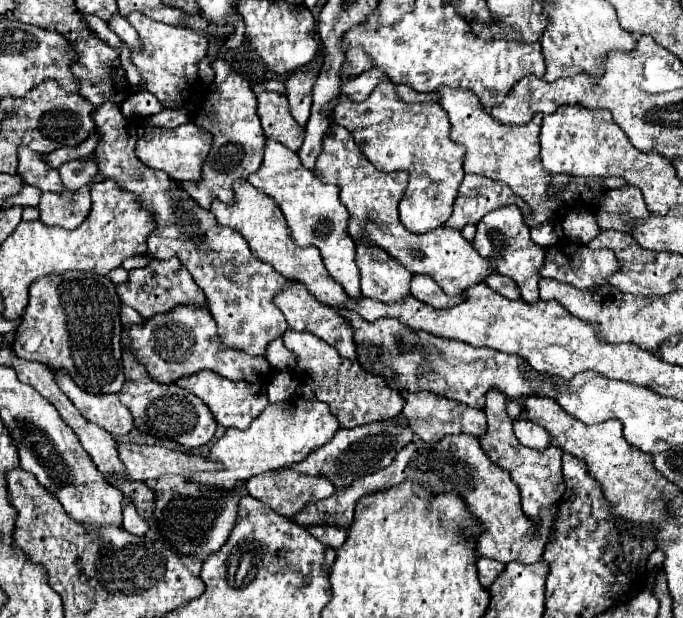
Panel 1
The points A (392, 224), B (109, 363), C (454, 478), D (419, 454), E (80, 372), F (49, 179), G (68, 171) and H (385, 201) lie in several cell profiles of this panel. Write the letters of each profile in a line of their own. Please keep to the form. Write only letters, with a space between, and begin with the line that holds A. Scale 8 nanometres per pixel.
A H
B E
C D
F
G

